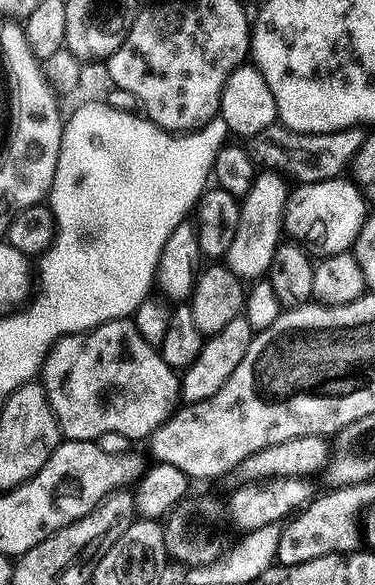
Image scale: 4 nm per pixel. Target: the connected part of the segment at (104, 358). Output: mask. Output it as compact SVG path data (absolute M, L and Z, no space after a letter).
M133 318L113 319L107 323L101 323L99 327L94 328L90 332L78 332L75 335L63 335L50 348L49 354L42 365L40 372L40 381L45 389L46 396L49 399L49 405L58 421L59 432L61 436L67 440L88 440L90 442L99 440L98 427L110 427L109 436L118 436L122 439L142 439L149 440L150 436L158 427L164 425L171 416L178 410L180 406L180 379L176 374L175 368L170 367L167 363L163 363L159 359L159 348L153 347L150 355L142 355L142 351L110 351L110 347L106 347L106 343L98 343L98 335L140 335L140 329L136 329Z

